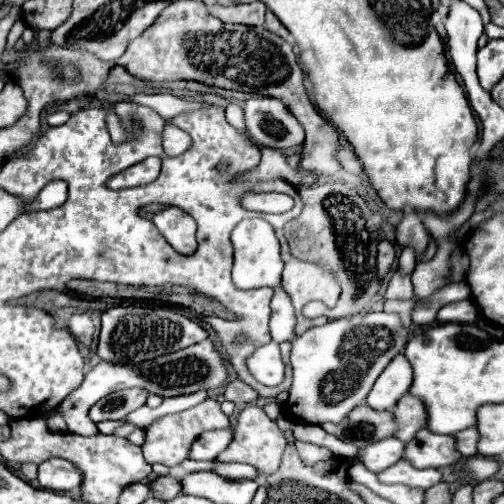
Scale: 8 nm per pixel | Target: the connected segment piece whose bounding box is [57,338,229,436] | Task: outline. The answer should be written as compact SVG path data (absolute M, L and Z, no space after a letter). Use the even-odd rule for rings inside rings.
M203 340L199 344L187 346L179 352L171 352L141 364L111 364L107 360L101 360L93 370L87 372L83 384L73 390L61 404L61 408L57 408L57 412L63 416L63 420L67 422L71 432L77 434L85 434L85 436L93 436L97 434L97 426L95 422L91 422L89 408L103 396L115 392L115 390L125 390L125 388L143 388L149 394L157 394L163 398L171 398L171 396L181 396L181 394L193 394L199 390L211 390L211 388L219 388L223 384L227 384L229 380L229 366L223 360L223 356L219 354L219 350L215 348L213 340Z

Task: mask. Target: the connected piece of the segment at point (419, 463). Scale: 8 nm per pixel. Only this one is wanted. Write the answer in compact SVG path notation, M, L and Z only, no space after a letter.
M427 428L419 430L415 434L415 440L411 440L405 448L405 458L415 468L447 468L453 466L459 456L461 454L455 446L453 436L435 434Z

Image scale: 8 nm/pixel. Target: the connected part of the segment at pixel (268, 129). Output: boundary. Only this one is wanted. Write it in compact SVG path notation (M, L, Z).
M251 98L245 102L243 112L247 132L259 146L283 150L305 140L303 126L277 98Z

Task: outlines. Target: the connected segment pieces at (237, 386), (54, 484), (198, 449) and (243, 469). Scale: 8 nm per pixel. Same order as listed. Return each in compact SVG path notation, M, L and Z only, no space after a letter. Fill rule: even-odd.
M233 380L227 384L225 400L233 402L233 404L249 404L249 402L255 402L257 398L259 398L259 394L241 380Z
M51 458L43 464L39 464L39 484L45 490L55 490L55 492L71 492L81 488L83 474L75 464L63 458Z
M211 430L211 432L203 432L203 436L199 436L195 440L195 444L191 446L189 452L189 460L215 460L233 440L233 430Z
M220 463L215 468L215 472L229 478L229 480L241 480L241 478L255 480L257 478L257 470L253 466L247 466L247 464Z

